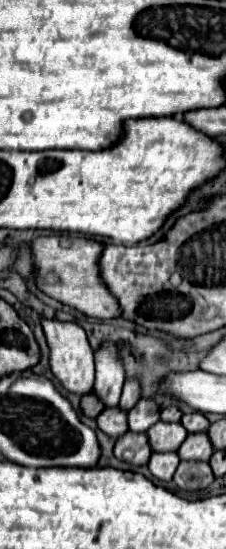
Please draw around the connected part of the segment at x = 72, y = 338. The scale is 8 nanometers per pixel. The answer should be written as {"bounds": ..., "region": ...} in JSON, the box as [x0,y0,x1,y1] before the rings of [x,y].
{"bounds":[42,319,94,395],"region":[[[42,319],[44,335],[50,347],[50,369],[54,377],[64,385],[74,395],[86,395],[92,393],[94,387],[94,353],[88,345],[86,333],[80,325],[76,323],[62,323],[56,319]]]}

